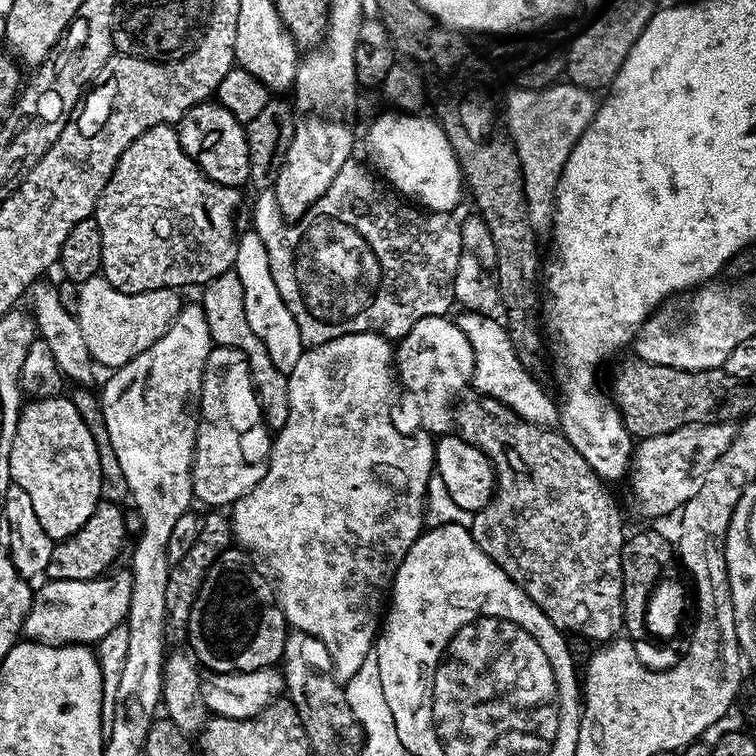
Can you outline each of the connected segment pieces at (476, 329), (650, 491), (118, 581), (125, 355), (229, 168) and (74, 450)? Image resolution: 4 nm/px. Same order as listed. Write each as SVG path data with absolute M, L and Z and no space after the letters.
M461 311L455 317L456 324L465 334L471 344L472 354L475 358L473 372L473 387L485 388L504 405L510 407L509 411L521 420L529 420L532 424L552 426L558 420L558 404L543 392L541 386L530 377L525 369L525 363L520 360L513 348L512 339L509 338L508 329L501 321L472 313Z
M687 424L677 432L645 436L635 445L626 473L626 484L632 487L632 496L644 516L668 516L683 509L684 503L698 494L700 481L710 466L722 454L736 436L737 425Z
M131 571L103 575L90 580L48 580L33 593L31 610L24 619L23 635L32 642L46 644L96 644L103 638L113 635L119 624L127 619L133 596L133 576Z
M103 275L91 276L85 284L79 285L74 315L81 326L82 336L93 361L100 368L102 366L108 368L107 370L115 370L133 360L138 354L142 354L142 350L154 346L154 342L158 342L158 338L162 338L162 334L166 334L168 327L176 320L176 315L182 307L180 296L181 293L174 288L159 288L149 292L123 292L110 286L110 282L105 280Z
M195 104L175 125L182 150L200 167L204 175L222 186L240 188L248 184L250 154L246 146L245 125L241 117L220 104Z
M64 394L33 399L21 407L6 472L12 475L11 483L29 494L38 522L55 542L74 536L102 500L98 446L82 414Z

